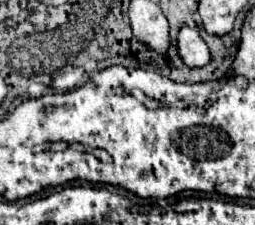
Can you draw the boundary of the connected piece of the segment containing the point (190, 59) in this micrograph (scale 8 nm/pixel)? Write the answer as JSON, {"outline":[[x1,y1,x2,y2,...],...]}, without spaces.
{"outline":[[183,26,177,34,177,48,179,48,179,56,183,64,189,68,205,66,209,62,209,48,199,36,197,28]]}

